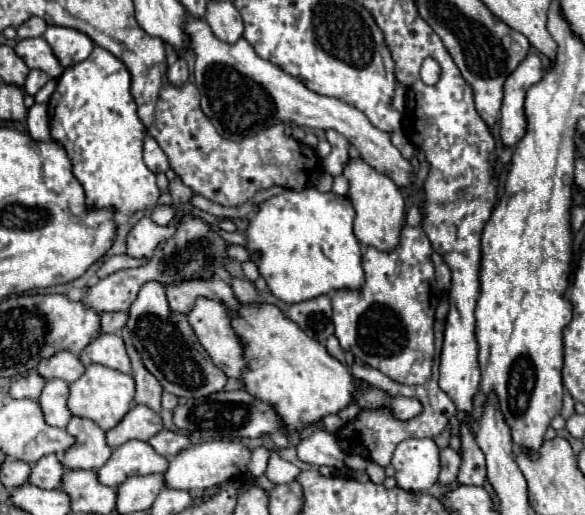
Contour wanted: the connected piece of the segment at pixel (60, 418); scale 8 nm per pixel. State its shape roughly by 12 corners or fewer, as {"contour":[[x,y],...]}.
{"contour":[[47,380],[39,404],[51,426],[67,426],[69,384]]}

